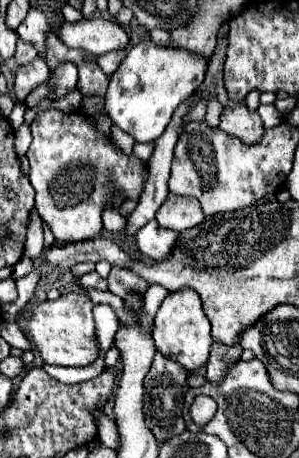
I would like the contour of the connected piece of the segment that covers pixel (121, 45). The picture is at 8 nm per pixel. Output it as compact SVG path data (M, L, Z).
M86 19L78 23L64 23L58 29L58 37L68 47L84 49L92 55L102 55L116 49L126 49L130 43L128 33L110 19Z

